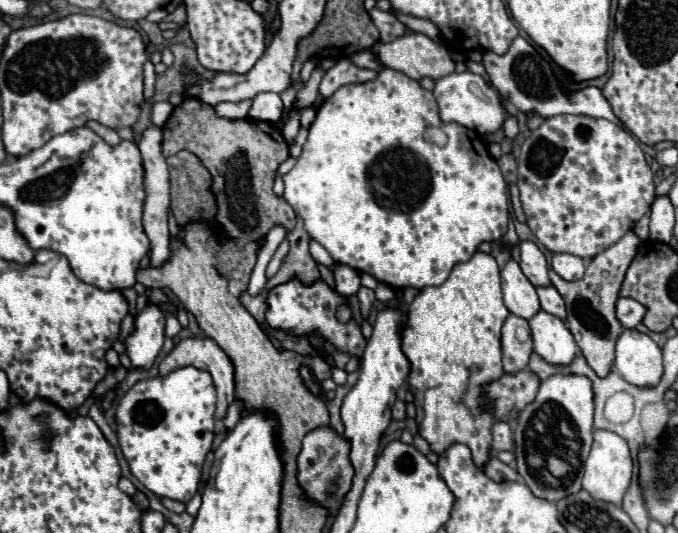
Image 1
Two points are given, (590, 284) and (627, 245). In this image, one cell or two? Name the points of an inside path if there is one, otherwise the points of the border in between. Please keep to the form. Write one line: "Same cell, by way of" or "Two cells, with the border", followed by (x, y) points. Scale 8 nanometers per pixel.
Same cell, by way of (621, 271)

